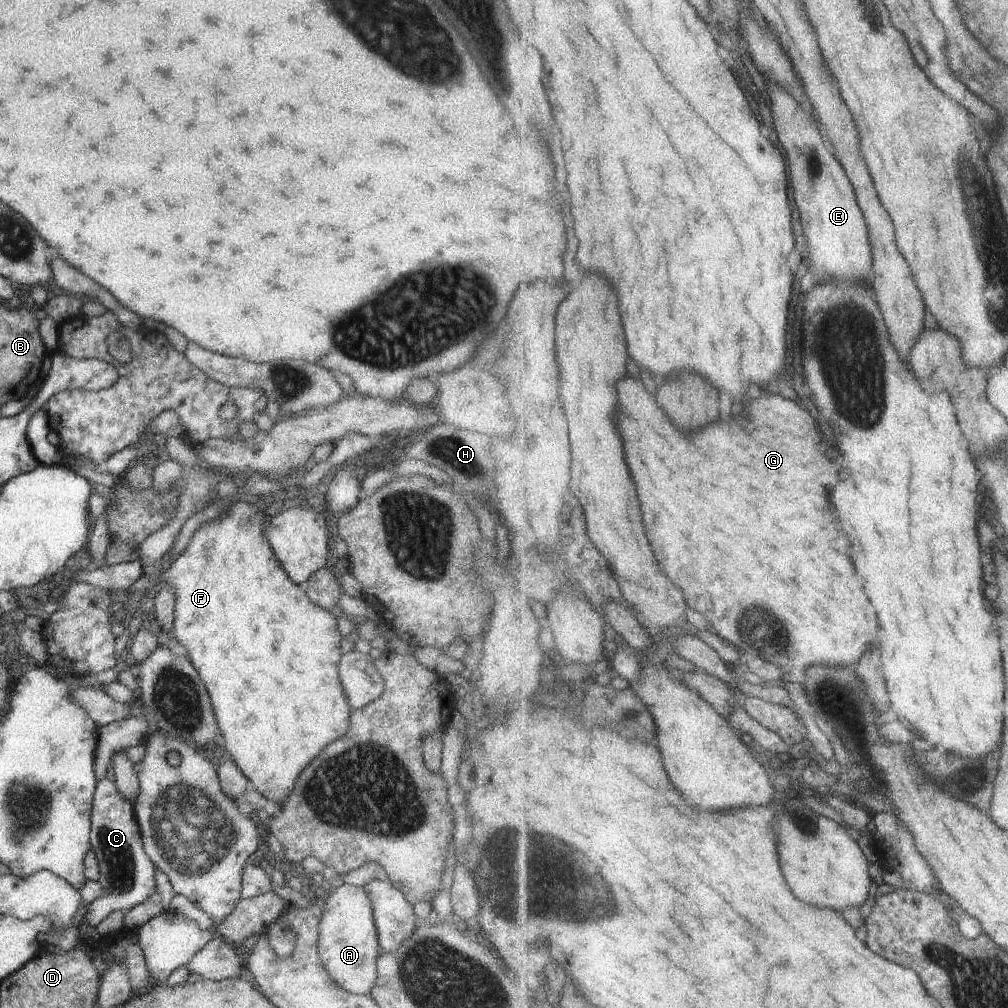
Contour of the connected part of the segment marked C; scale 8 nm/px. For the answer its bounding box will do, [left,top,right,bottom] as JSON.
[83,776,156,928]

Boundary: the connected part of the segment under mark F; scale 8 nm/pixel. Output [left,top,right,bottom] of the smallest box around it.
[159,500,350,805]

